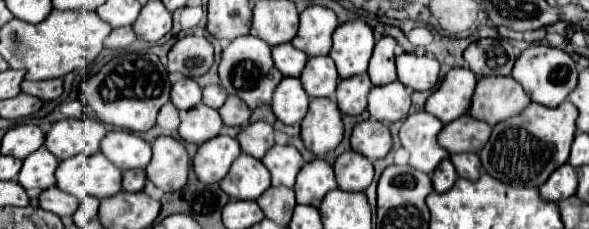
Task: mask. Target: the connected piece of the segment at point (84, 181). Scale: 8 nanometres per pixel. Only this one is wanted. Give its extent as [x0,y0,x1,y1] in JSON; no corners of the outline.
[58,153,122,197]

